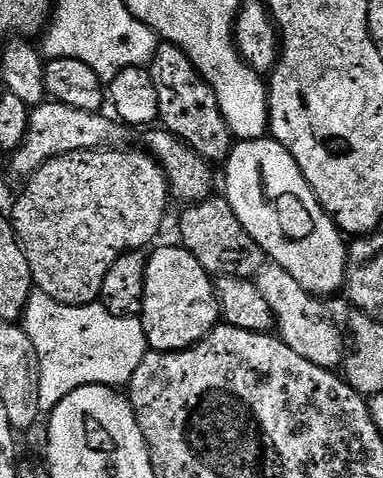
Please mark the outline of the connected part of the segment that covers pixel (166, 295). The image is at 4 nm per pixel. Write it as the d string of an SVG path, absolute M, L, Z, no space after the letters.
M183 245L175 246L157 246L155 248L157 251L148 255L142 322L149 348L153 351L185 351L187 347L203 343L204 338L214 330L222 319L220 301L216 297L213 276L204 271L202 265L198 265L198 261Z

